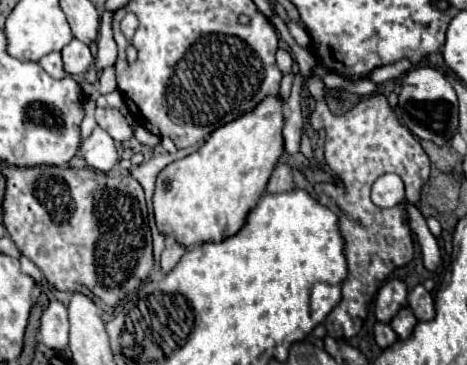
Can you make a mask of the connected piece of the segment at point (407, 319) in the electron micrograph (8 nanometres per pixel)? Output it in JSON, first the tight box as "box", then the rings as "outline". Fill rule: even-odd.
{"box":[390,307,418,339],"outline":[[[404,307],[402,311],[398,311],[398,315],[394,315],[394,319],[390,321],[390,327],[398,335],[398,339],[408,339],[410,337],[410,331],[414,329],[416,323],[418,323],[418,319],[410,311],[410,307]]]}

